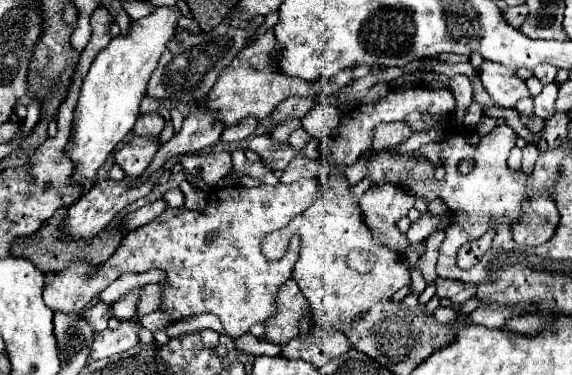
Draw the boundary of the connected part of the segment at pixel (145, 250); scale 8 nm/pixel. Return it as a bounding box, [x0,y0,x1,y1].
[43,179,319,337]

